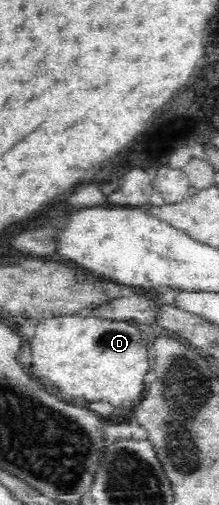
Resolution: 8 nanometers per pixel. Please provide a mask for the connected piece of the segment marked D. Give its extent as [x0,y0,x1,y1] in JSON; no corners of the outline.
[30,315,150,406]

